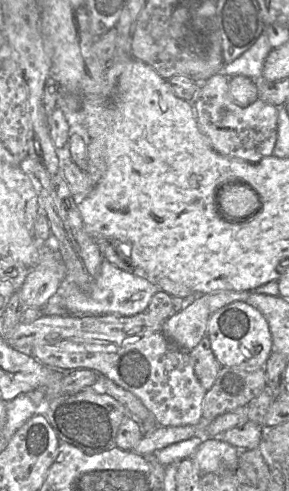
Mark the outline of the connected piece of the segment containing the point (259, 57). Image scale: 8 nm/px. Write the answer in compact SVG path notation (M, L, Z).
M263 31L256 42L240 57L231 63L223 64L222 73L228 78L243 75L253 81L265 81L262 77L263 66L271 50L268 37Z

